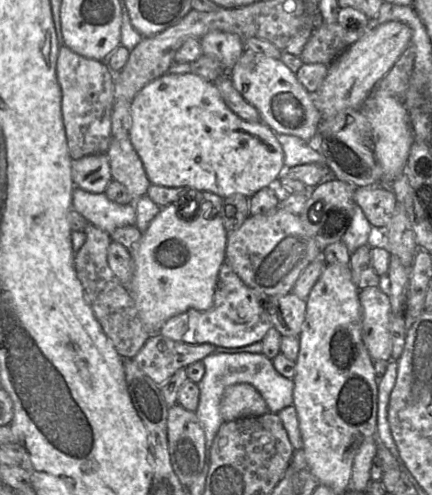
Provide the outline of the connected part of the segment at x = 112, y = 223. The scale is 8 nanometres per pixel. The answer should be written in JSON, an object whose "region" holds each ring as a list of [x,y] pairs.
{"region":[[[74,187],[72,207],[88,223],[111,234],[115,229],[135,225],[136,209],[133,204],[121,205],[108,199],[105,193],[93,194]]]}

